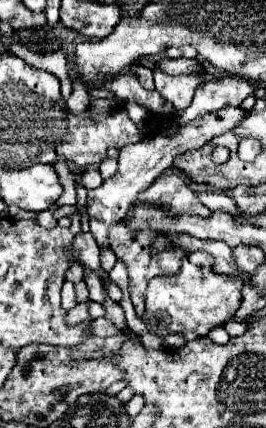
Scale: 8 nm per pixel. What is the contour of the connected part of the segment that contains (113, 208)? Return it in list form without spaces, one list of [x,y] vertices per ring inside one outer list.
[[[222,107],[220,111],[212,111],[202,115],[202,119],[196,119],[194,123],[184,123],[178,125],[176,133],[172,135],[154,135],[148,137],[140,143],[132,143],[126,145],[120,151],[118,157],[118,171],[114,177],[102,181],[102,185],[98,189],[90,189],[88,191],[88,215],[90,215],[90,233],[96,237],[98,245],[106,245],[108,243],[108,229],[122,221],[122,217],[126,215],[126,211],[130,209],[130,205],[136,201],[136,195],[150,187],[150,183],[162,173],[166,171],[176,155],[182,155],[188,149],[200,149],[204,143],[208,143],[212,137],[222,135],[232,131],[234,127],[240,125],[240,121],[246,117],[246,111],[240,107]]]

